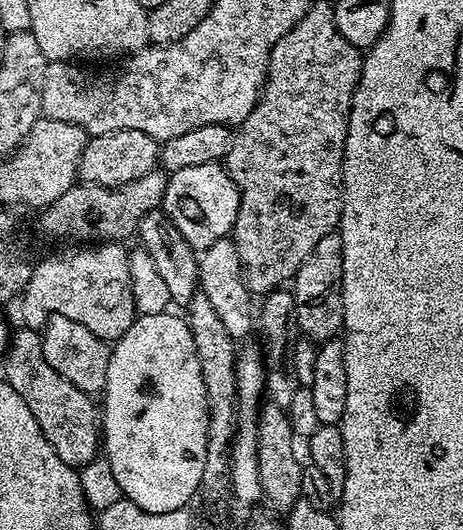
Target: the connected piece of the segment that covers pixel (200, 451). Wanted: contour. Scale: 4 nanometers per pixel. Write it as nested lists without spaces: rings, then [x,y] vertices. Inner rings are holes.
[[[165,310],[158,314],[140,314],[122,334],[119,340],[111,345],[110,370],[106,370],[106,386],[102,393],[102,452],[106,457],[114,479],[121,487],[121,494],[130,502],[140,506],[150,514],[165,514],[179,508],[187,509],[192,499],[197,499],[202,482],[202,466],[206,466],[206,438],[208,437],[208,403],[206,402],[206,388],[202,386],[201,370],[198,366],[198,356],[194,350],[194,340],[188,329],[187,319],[183,315],[175,316],[172,310]]]

